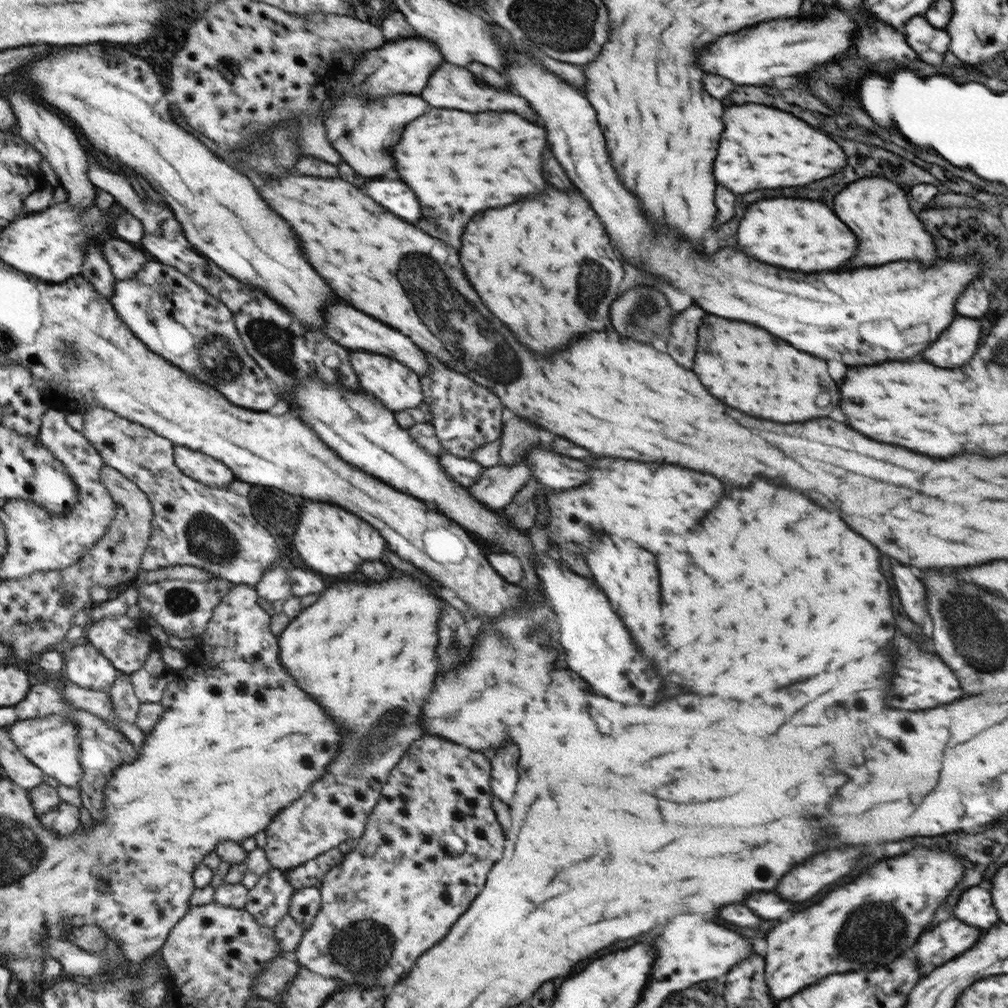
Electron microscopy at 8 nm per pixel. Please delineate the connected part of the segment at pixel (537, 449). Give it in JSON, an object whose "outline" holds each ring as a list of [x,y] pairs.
{"outline":[[[540,444],[528,450],[526,456],[531,478],[553,491],[574,490],[588,478],[588,466],[582,460],[572,460],[554,452],[542,450]]]}

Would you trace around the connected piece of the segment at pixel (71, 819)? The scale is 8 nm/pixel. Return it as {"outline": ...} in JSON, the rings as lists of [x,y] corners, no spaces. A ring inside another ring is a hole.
{"outline":[[[63,801],[57,810],[41,815],[41,823],[57,836],[71,836],[79,832],[82,826],[82,810],[75,804]]]}

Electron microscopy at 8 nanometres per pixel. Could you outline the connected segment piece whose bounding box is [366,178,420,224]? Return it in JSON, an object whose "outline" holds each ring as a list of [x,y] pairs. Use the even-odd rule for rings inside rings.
{"outline":[[[376,178],[374,182],[366,182],[366,192],[378,200],[384,208],[390,208],[390,212],[398,212],[402,220],[410,220],[414,224],[420,218],[420,204],[414,196],[414,192],[400,180],[390,178]]]}

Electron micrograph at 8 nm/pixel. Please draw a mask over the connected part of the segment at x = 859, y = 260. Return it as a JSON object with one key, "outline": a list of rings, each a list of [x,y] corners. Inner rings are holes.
{"outline":[[[862,178],[850,184],[834,200],[838,216],[846,220],[846,226],[858,236],[858,256],[838,270],[852,270],[864,266],[882,266],[898,260],[918,260],[920,264],[932,266],[936,248],[932,236],[924,230],[924,224],[910,210],[904,190],[884,178]]]}

